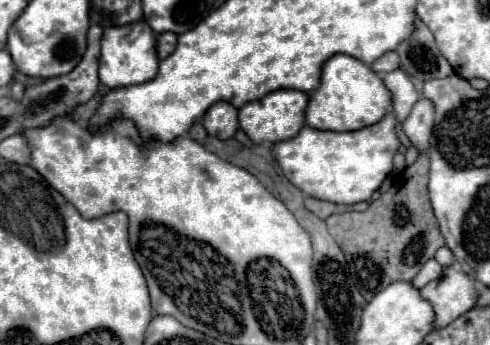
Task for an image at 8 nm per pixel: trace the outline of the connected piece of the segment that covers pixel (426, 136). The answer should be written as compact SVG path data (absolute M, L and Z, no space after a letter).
M423 97L415 103L411 115L403 123L405 135L411 139L411 143L419 151L425 151L429 147L429 139L431 139L431 131L433 131L433 119L435 119L433 103Z

